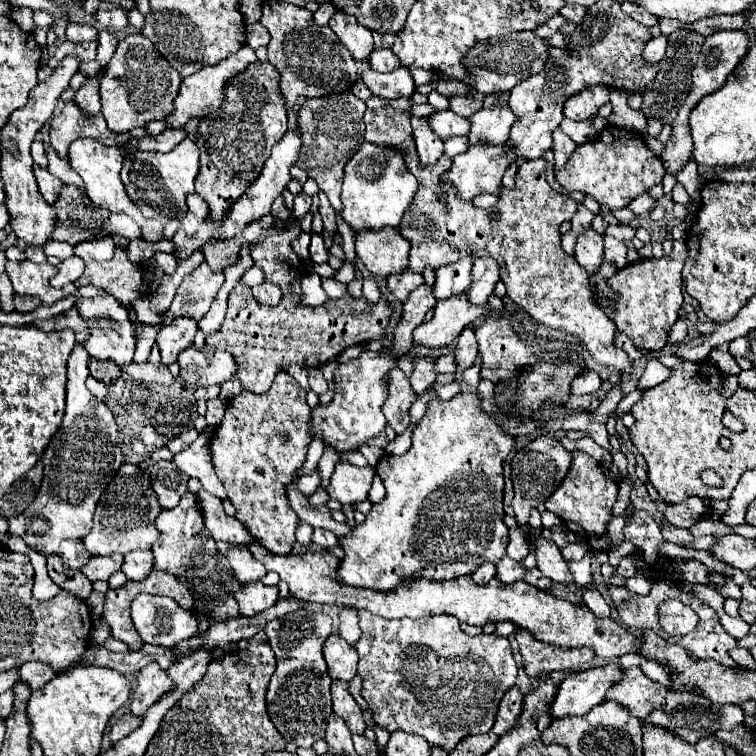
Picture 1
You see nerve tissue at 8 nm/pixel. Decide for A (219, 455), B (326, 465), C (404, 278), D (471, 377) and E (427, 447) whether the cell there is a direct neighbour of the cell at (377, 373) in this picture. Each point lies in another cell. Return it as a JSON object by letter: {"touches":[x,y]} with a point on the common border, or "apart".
{"A":{"touches":[311,424]},"B":{"touches":[333,449]},"C":{"touches":[412,291]},"D":"apart","E":"apart"}

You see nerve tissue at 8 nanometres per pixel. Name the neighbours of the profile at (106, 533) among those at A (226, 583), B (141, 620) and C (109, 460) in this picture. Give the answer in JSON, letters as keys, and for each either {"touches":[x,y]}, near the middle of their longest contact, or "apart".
{"A":{"touches":[156,529]},"B":"apart","C":{"touches":[94,512]}}

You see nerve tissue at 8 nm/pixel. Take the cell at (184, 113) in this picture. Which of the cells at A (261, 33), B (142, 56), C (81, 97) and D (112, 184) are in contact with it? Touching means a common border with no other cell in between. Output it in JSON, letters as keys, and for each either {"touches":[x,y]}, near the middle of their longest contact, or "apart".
{"A":{"touches":[250,46]},"B":{"touches":[174,100]},"C":"apart","D":"apart"}

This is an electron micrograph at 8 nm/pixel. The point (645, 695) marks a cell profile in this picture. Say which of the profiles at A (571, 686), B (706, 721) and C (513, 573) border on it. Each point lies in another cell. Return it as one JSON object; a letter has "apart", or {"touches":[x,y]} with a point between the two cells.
{"A":{"touches":[612,684]},"B":{"touches":[657,707]},"C":"apart"}

